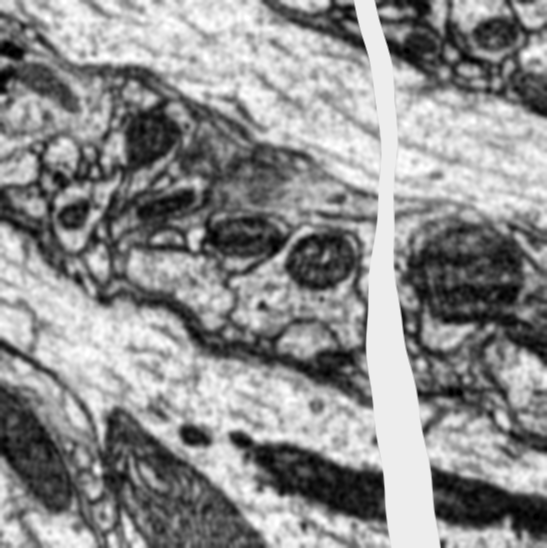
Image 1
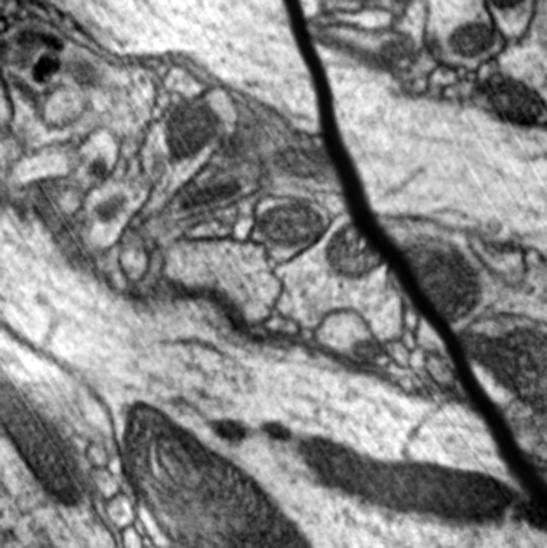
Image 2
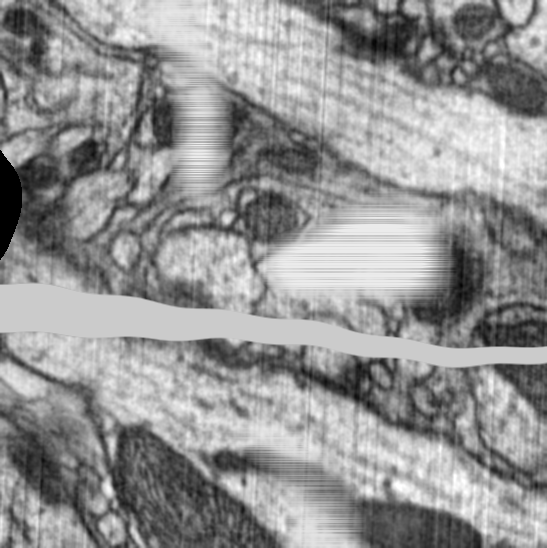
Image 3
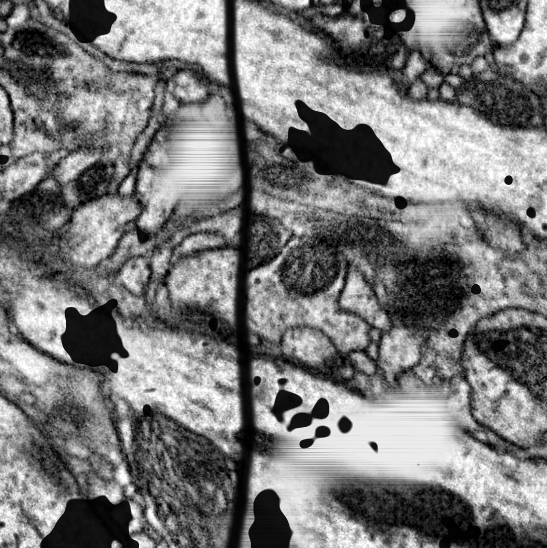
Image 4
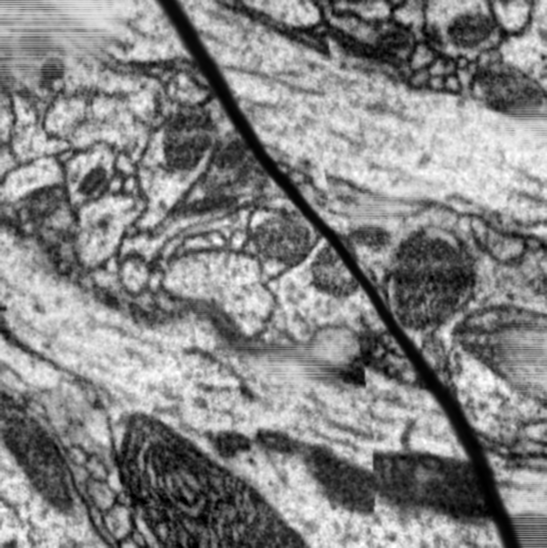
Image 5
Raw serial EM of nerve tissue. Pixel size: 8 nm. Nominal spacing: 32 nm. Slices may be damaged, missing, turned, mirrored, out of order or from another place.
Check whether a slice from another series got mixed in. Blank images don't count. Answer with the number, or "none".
none

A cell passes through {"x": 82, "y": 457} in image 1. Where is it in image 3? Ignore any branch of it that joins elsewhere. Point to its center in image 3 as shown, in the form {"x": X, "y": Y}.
{"x": 87, "y": 475}

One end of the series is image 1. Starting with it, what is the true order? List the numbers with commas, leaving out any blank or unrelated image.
1, 2, 5, 3, 4

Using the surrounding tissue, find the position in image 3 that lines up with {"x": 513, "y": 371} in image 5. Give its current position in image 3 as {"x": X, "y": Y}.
{"x": 532, "y": 383}

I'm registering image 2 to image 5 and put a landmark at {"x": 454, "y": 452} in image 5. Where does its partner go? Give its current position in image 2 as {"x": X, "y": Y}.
{"x": 456, "y": 462}

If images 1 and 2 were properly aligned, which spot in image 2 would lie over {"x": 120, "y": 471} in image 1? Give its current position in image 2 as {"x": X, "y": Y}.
{"x": 141, "y": 465}

